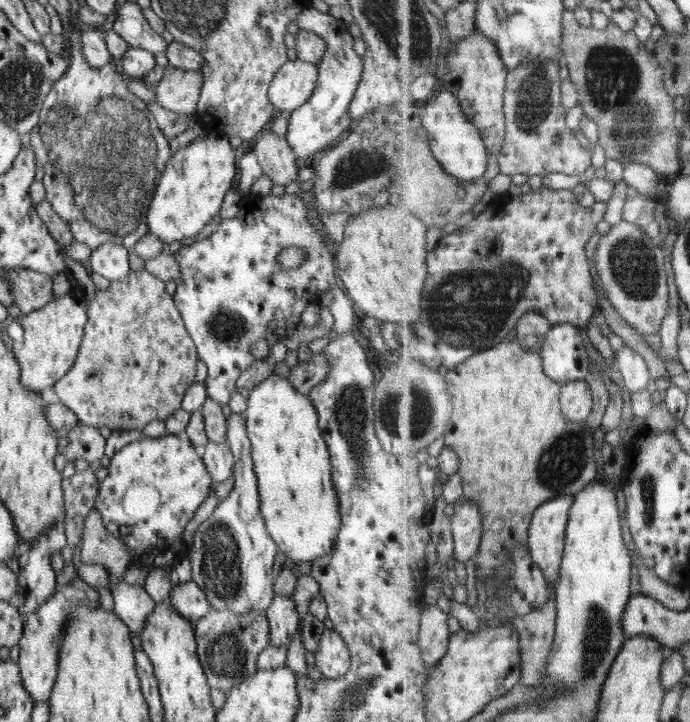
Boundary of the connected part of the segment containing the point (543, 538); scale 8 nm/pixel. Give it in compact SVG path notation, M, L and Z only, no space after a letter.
M566 495L550 500L535 512L529 543L550 581L561 578L575 503L576 495Z

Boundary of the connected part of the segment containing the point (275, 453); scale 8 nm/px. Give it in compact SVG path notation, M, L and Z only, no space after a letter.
M275 372L250 390L247 406L243 413L244 422L251 442L253 469L266 530L288 559L294 562L319 559L333 549L341 518L338 493L331 479L329 450L318 428L318 414L308 396L298 393L287 378L280 378Z

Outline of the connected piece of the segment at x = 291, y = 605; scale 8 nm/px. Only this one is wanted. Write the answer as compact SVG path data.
M273 595L270 606L265 610L266 621L270 627L270 645L281 647L290 644L294 635L298 633L302 611L296 606L292 596Z

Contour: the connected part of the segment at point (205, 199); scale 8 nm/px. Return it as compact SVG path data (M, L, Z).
M206 134L172 153L148 209L148 233L166 246L198 234L218 214L223 198L234 186L232 180L238 174L236 163L231 139L222 135Z

